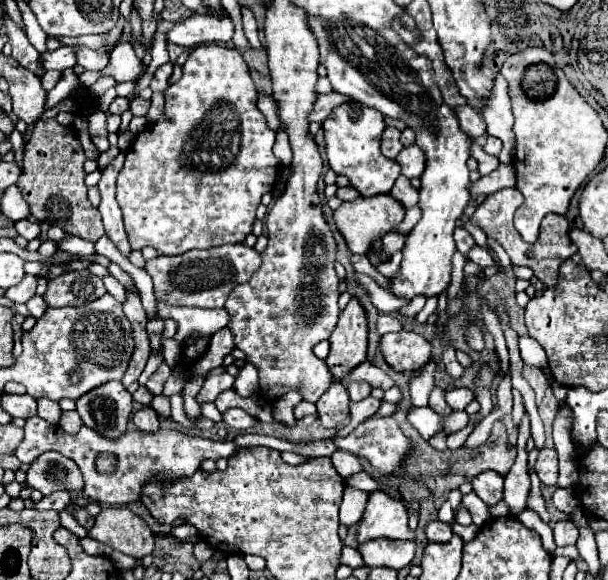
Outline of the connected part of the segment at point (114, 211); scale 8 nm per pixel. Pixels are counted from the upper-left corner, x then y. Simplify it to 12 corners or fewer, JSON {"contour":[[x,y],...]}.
{"contour":[[125,152],[101,170],[99,212],[105,232],[125,256],[127,242],[121,208],[115,198],[115,180]]}

